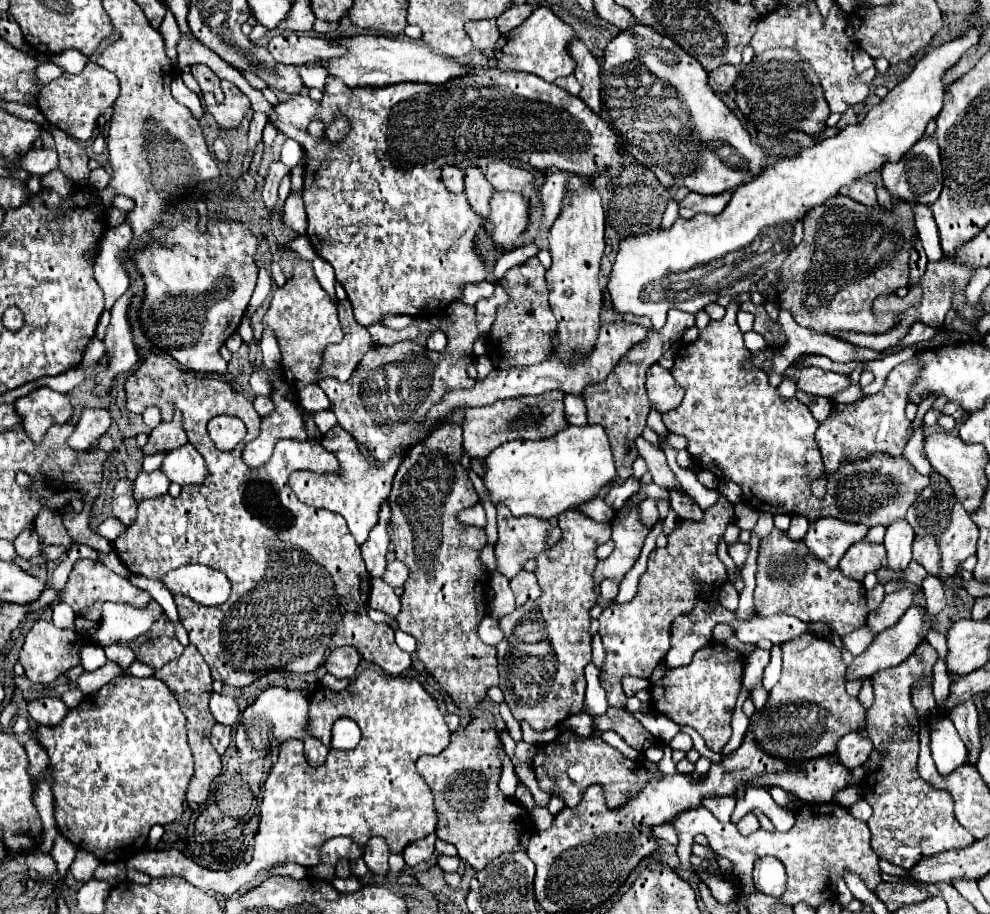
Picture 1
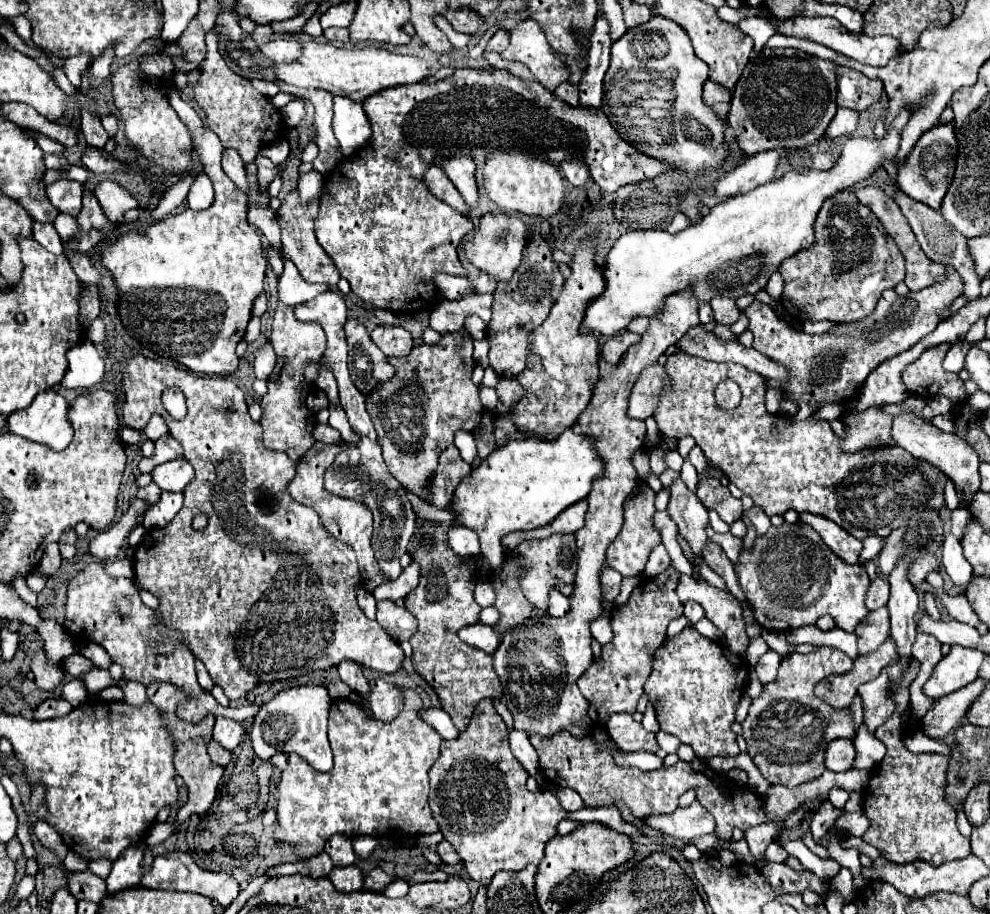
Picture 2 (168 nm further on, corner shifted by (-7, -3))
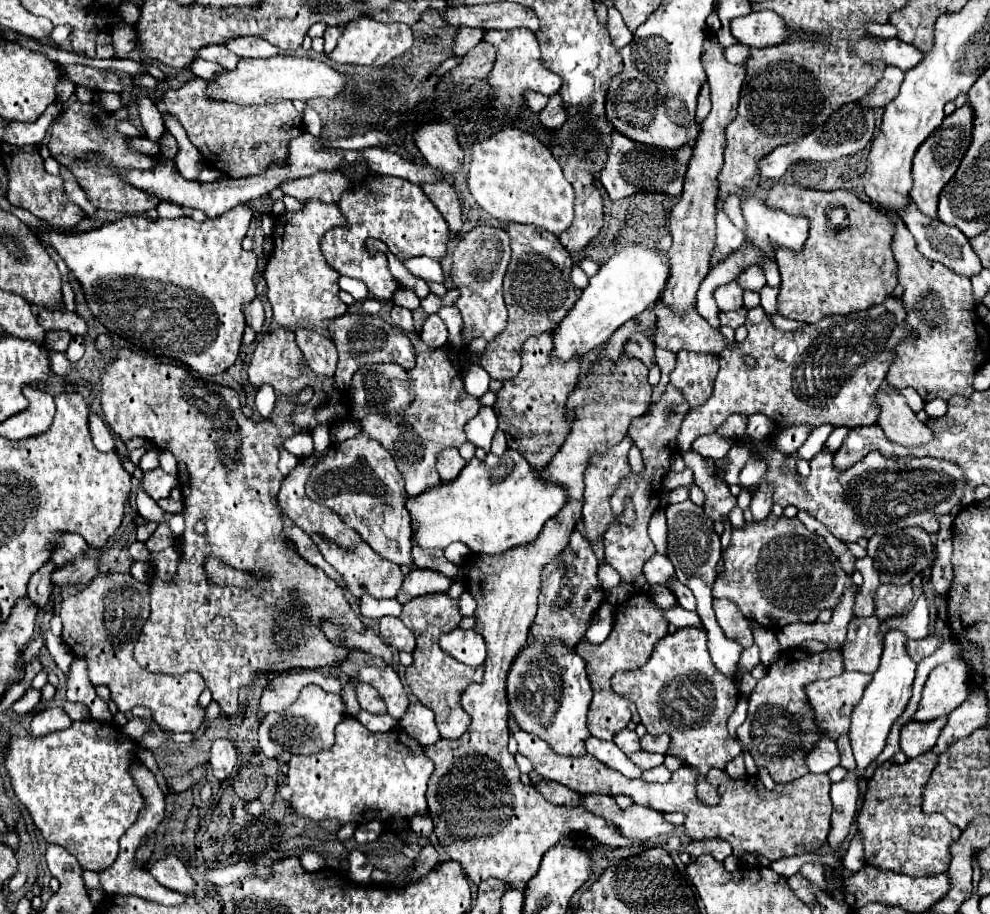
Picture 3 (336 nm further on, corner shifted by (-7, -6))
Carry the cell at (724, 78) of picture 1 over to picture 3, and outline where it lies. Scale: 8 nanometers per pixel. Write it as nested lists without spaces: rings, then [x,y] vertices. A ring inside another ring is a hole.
[[[707,83],[701,87],[701,93],[699,93],[699,105],[697,105],[697,119],[703,121],[711,111],[711,93],[709,93],[709,87]]]

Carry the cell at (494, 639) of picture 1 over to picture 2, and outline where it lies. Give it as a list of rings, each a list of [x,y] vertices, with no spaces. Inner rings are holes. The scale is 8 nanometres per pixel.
[[[481,622],[471,624],[471,626],[465,626],[465,628],[461,628],[457,634],[459,634],[459,638],[461,638],[465,644],[469,644],[469,646],[473,646],[473,648],[479,648],[479,650],[483,650],[483,652],[487,652],[487,654],[493,654],[495,648],[497,648],[499,642],[501,642],[501,638],[499,638],[499,634],[495,632],[495,628],[493,628],[493,626],[485,626],[485,624],[481,624]]]

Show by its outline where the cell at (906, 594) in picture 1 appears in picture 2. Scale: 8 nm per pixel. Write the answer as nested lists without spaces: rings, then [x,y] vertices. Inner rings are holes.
[[[879,608],[869,612],[855,628],[859,656],[871,654],[889,638],[889,612],[887,608]]]

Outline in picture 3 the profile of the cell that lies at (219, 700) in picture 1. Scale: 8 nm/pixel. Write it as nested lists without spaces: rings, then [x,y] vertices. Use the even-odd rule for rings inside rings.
[[[223,737],[215,739],[213,747],[211,747],[209,763],[211,763],[213,775],[219,781],[223,781],[233,771],[235,763],[237,763],[237,749],[235,749],[233,741],[231,739],[223,739]]]

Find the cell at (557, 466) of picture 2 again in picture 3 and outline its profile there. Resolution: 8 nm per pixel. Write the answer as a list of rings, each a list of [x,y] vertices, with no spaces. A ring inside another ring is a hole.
[[[507,449],[503,455],[487,453],[483,461],[471,459],[457,479],[441,483],[415,499],[407,499],[411,525],[417,527],[417,541],[421,547],[441,547],[463,541],[473,553],[499,555],[521,543],[531,543],[545,521],[555,517],[567,503],[567,487],[541,477],[541,471],[527,463],[527,459]]]

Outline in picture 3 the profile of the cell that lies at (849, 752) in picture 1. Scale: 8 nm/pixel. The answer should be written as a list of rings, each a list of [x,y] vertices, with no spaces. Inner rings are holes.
[[[821,739],[815,745],[815,751],[807,755],[807,769],[811,773],[829,773],[837,765],[841,765],[841,757],[837,743],[831,739]]]

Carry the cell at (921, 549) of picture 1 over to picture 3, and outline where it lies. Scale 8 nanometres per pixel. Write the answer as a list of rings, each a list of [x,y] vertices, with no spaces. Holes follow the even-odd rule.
[[[911,583],[907,585],[881,585],[875,593],[875,615],[879,619],[887,619],[889,615],[907,613],[907,601],[913,599]]]

